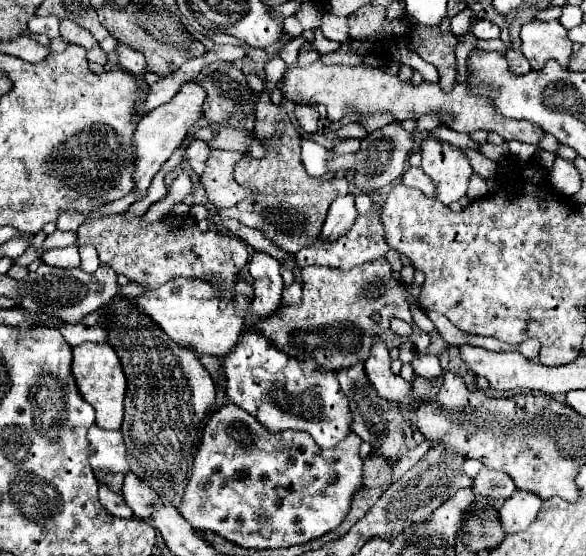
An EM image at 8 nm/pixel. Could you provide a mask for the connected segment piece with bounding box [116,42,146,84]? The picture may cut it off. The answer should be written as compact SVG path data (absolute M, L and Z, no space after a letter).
M122 42L116 44L116 52L118 52L118 64L126 72L134 74L144 84L144 68L146 68L144 54L140 54L138 50L134 50L134 48L130 48L128 44L122 44Z

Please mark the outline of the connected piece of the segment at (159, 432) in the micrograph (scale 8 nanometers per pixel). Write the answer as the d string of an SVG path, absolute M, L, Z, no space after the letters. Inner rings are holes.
M114 296L104 306L104 320L108 330L108 344L112 344L112 348L116 350L128 380L124 400L124 422L120 430L126 442L130 472L146 480L156 492L160 490L160 494L164 494L162 490L170 490L176 486L176 482L186 482L188 478L188 470L192 468L192 460L200 444L198 426L210 412L210 406L216 404L214 382L206 368L200 364L198 356L174 344L160 328L156 328L156 324L152 324L148 316L134 308L130 298Z

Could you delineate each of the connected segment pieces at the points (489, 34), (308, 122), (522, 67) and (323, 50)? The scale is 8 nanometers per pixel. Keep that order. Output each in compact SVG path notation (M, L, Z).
M478 20L474 26L472 26L472 32L476 38L484 38L484 40L490 40L490 38L500 38L500 28L488 20Z
M298 104L294 114L296 114L296 120L298 120L298 124L300 124L302 130L306 130L306 132L316 132L318 130L320 114L318 114L318 110L314 106L302 106L302 104Z
M508 50L508 52L506 52L506 60L508 60L508 64L510 64L512 72L516 72L518 76L520 76L520 74L528 74L528 72L532 70L532 68L530 68L530 64L528 64L528 60L524 58L524 54L522 54L522 52Z
M318 28L315 31L315 38L312 42L312 48L317 52L320 52L320 55L327 54L328 52L332 52L337 50L339 47L339 43L336 41L331 41L324 38L321 30Z

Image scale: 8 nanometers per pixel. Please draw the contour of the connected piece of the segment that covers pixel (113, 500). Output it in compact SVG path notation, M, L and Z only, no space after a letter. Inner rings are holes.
M100 482L100 502L108 512L112 512L112 516L120 516L120 518L132 518L134 516L132 510L126 506L122 492L114 492L104 482Z

